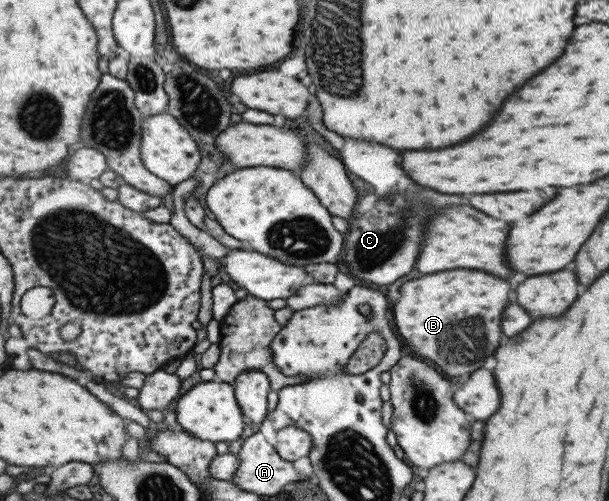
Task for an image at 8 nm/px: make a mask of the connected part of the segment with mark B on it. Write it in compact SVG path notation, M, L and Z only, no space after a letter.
M449 270L439 274L427 274L415 280L409 280L399 288L399 298L391 306L393 322L397 334L403 343L409 346L416 355L427 358L435 364L435 368L452 378L477 370L483 366L483 360L493 354L499 344L499 316L505 304L509 302L509 284L497 276L479 272L479 270Z

